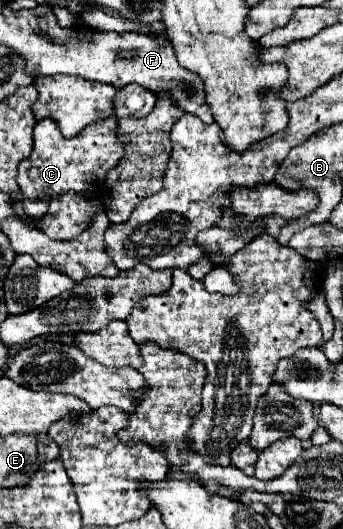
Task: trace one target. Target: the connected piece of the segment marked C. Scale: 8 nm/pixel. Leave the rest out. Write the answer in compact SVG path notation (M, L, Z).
M40 119L34 127L32 155L20 163L16 181L30 201L42 197L54 199L66 191L96 191L104 181L104 173L114 167L122 155L124 147L116 137L116 119L92 123L72 139L64 139L60 127L56 127L52 119Z

